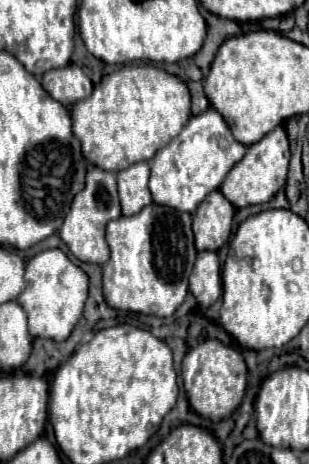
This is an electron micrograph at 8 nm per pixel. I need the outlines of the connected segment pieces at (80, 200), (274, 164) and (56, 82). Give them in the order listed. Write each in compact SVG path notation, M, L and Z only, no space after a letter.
M90 165L86 173L86 187L74 197L70 213L66 215L58 235L68 245L70 253L80 259L82 263L96 263L104 265L110 257L110 249L104 239L106 223L120 217L120 201L116 191L116 175L112 171L104 171L100 167Z
M276 127L264 139L260 139L258 143L246 149L246 155L242 157L242 161L236 163L226 175L220 191L236 209L268 203L286 185L288 161L290 161L290 147L288 147L286 131L282 127Z
M74 63L62 69L46 71L42 77L42 87L46 89L46 93L50 93L50 97L54 97L64 107L70 107L80 99L86 99L92 93L92 81Z

